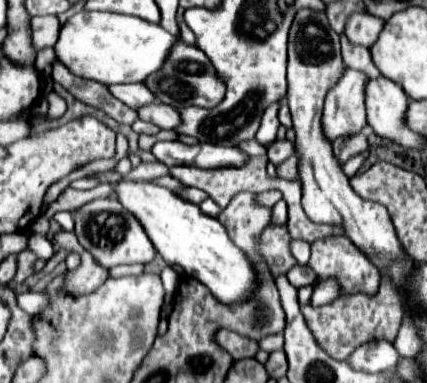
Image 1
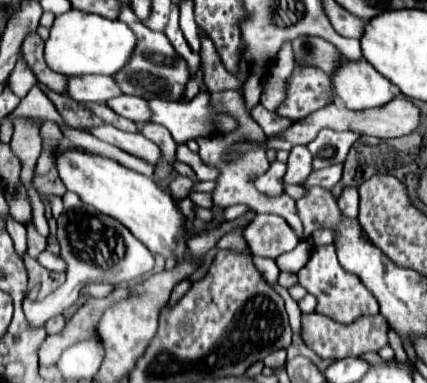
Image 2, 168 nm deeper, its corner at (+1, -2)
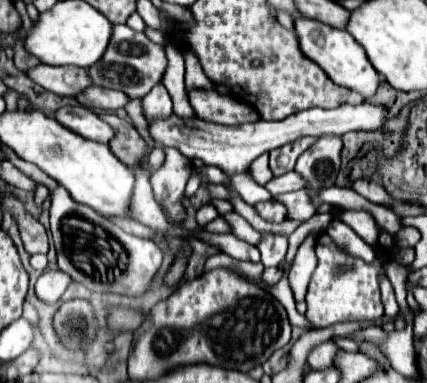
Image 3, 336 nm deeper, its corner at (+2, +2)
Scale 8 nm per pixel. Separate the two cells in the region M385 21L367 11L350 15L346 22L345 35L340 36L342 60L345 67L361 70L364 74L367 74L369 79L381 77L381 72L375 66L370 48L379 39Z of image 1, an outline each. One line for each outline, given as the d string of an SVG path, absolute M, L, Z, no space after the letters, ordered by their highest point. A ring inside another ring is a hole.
M367 11L352 13L346 22L344 36L349 39L353 46L364 46L364 48L370 49L379 39L385 21Z
M344 35L340 36L340 43L342 47L342 60L345 67L361 70L364 74L367 74L369 79L381 77L381 72L375 66L370 49L364 48L364 46L353 46Z

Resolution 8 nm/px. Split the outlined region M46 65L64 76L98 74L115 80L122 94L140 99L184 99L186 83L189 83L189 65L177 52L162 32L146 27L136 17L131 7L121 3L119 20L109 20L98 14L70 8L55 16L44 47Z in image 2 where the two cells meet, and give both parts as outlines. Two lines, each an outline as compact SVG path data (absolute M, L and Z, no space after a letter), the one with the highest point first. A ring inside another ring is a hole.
M121 3L119 19L137 36L137 49L129 63L111 77L118 88L121 88L122 94L138 96L147 102L152 99L183 101L186 83L189 83L189 65L186 65L185 60L174 51L173 44L170 44L166 35L146 27L136 17L131 7L124 3Z
M70 8L55 16L44 47L46 65L64 76L98 74L112 77L125 68L137 49L137 36L121 20L109 20L98 14Z

